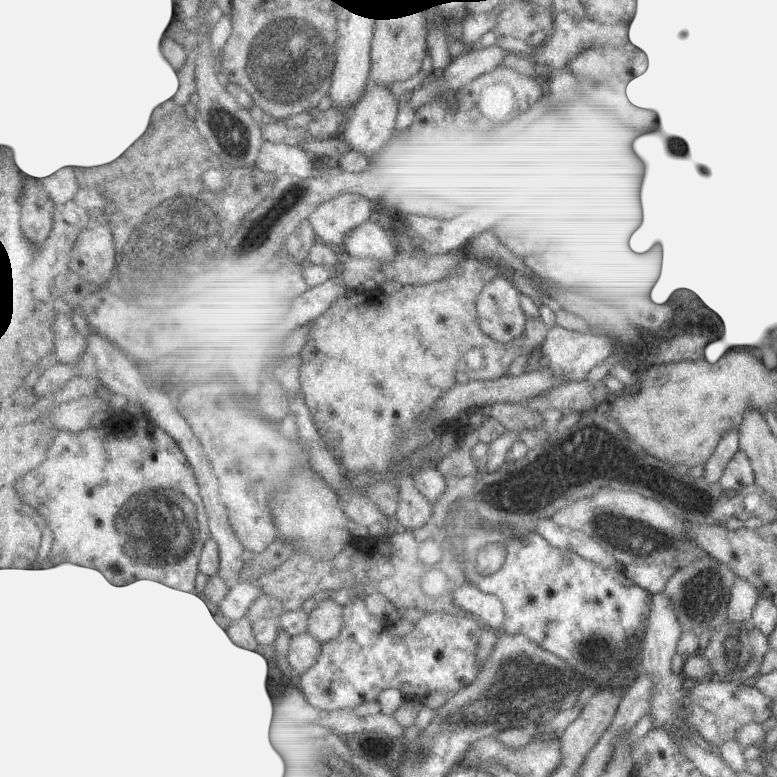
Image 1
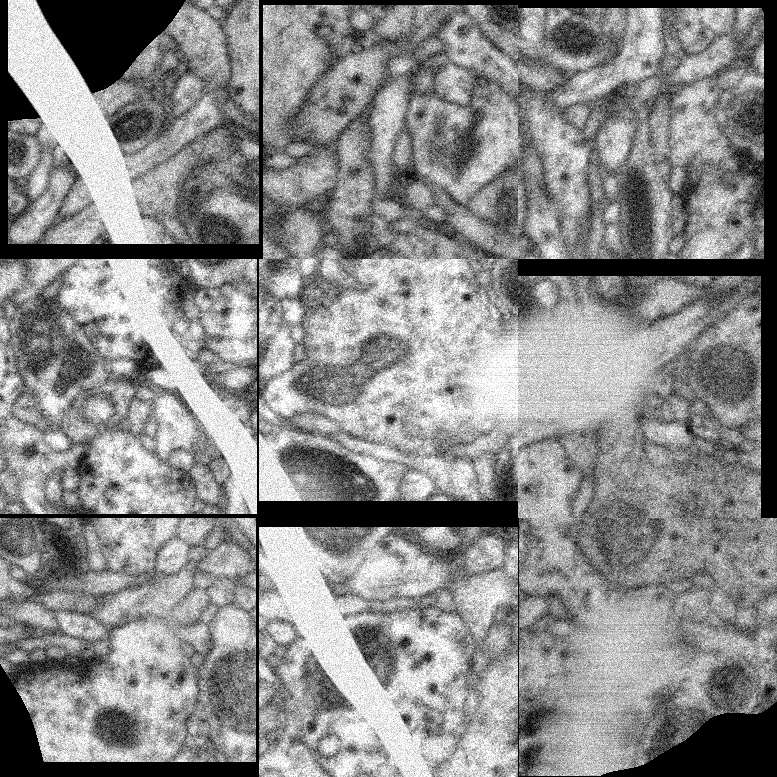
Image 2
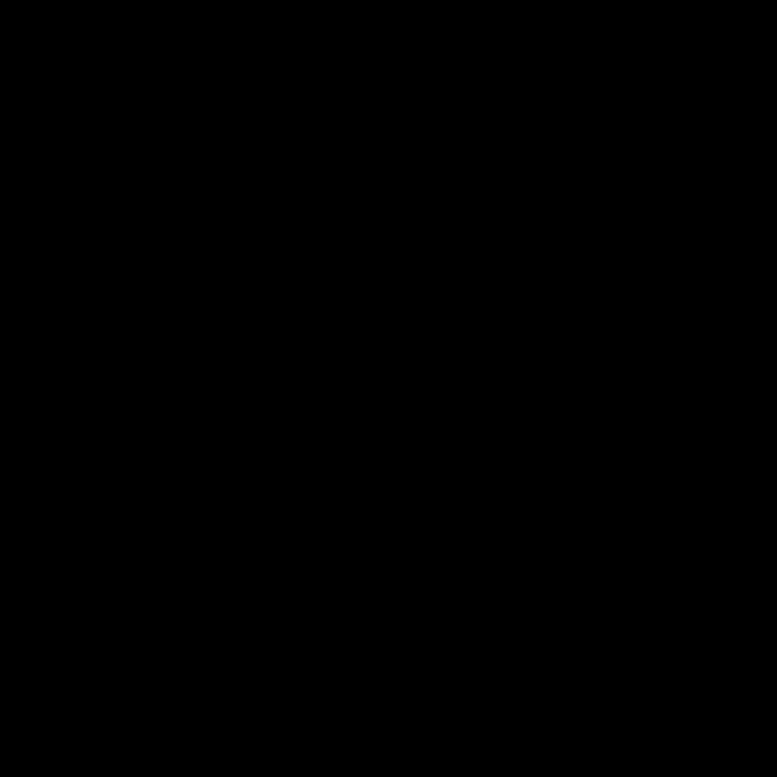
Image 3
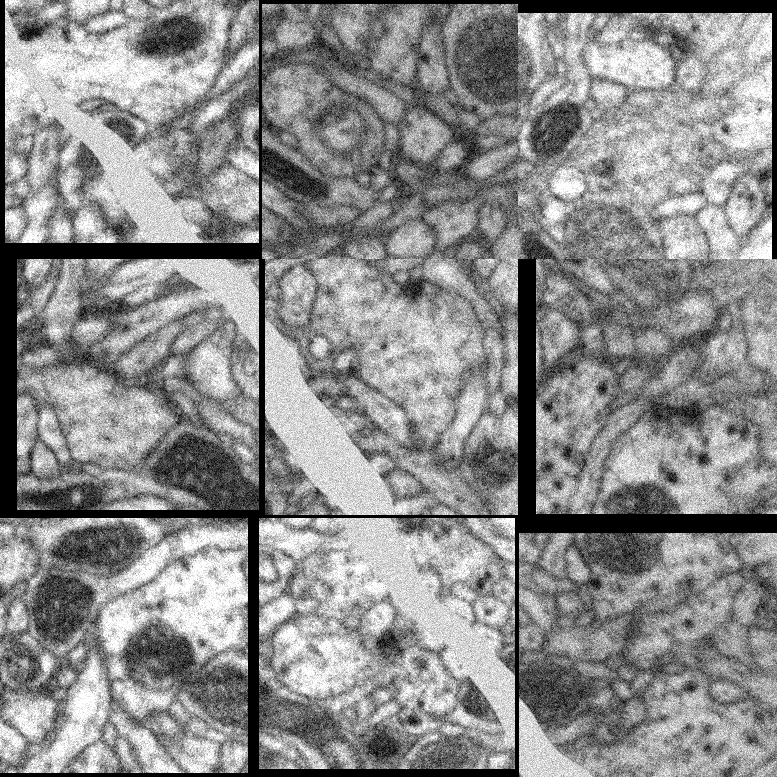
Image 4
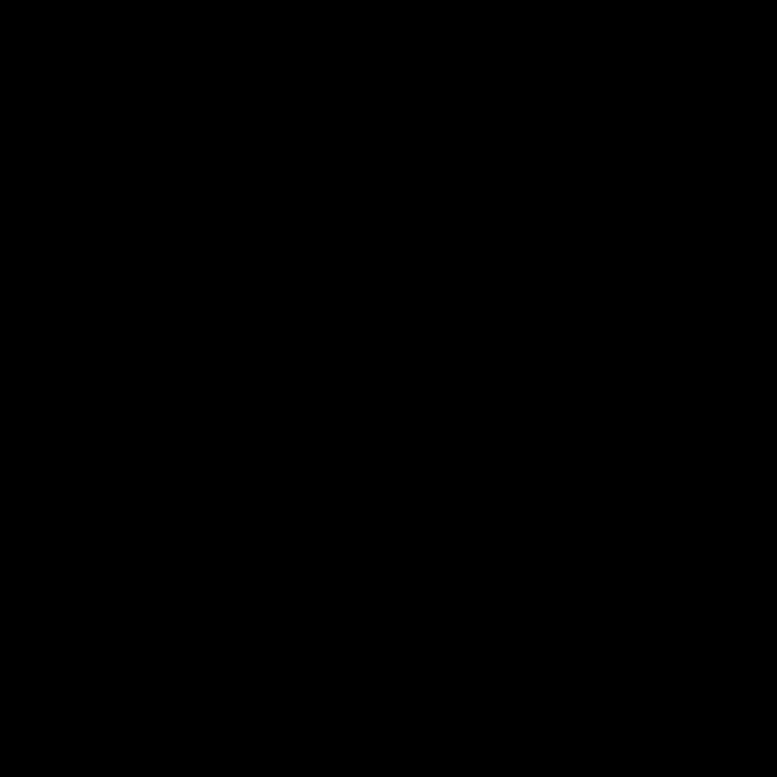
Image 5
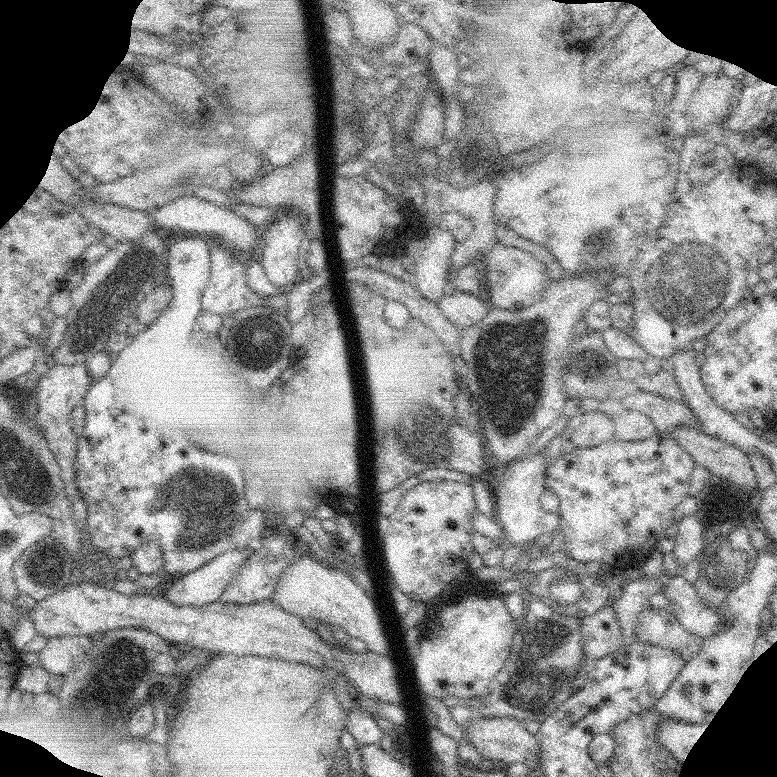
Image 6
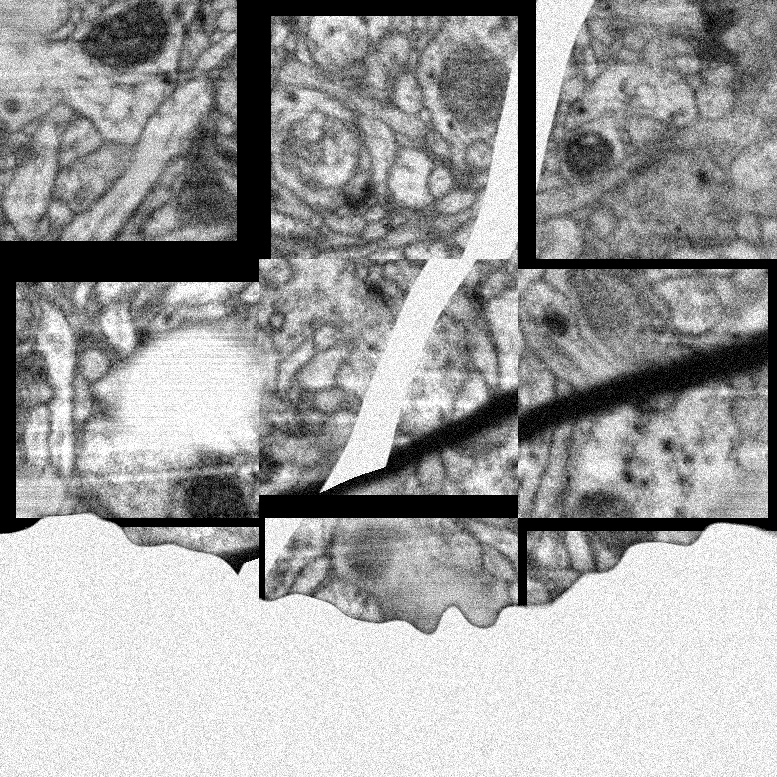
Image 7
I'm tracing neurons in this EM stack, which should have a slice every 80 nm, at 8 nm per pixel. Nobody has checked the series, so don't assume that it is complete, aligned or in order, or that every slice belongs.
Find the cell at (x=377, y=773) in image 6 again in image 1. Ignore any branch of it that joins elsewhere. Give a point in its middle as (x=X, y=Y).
(x=743, y=595)

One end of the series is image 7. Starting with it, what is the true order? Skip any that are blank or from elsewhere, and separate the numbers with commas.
7, 4, 1, 2, 6

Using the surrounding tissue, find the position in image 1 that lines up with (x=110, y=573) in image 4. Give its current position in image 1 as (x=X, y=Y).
(x=646, y=571)

